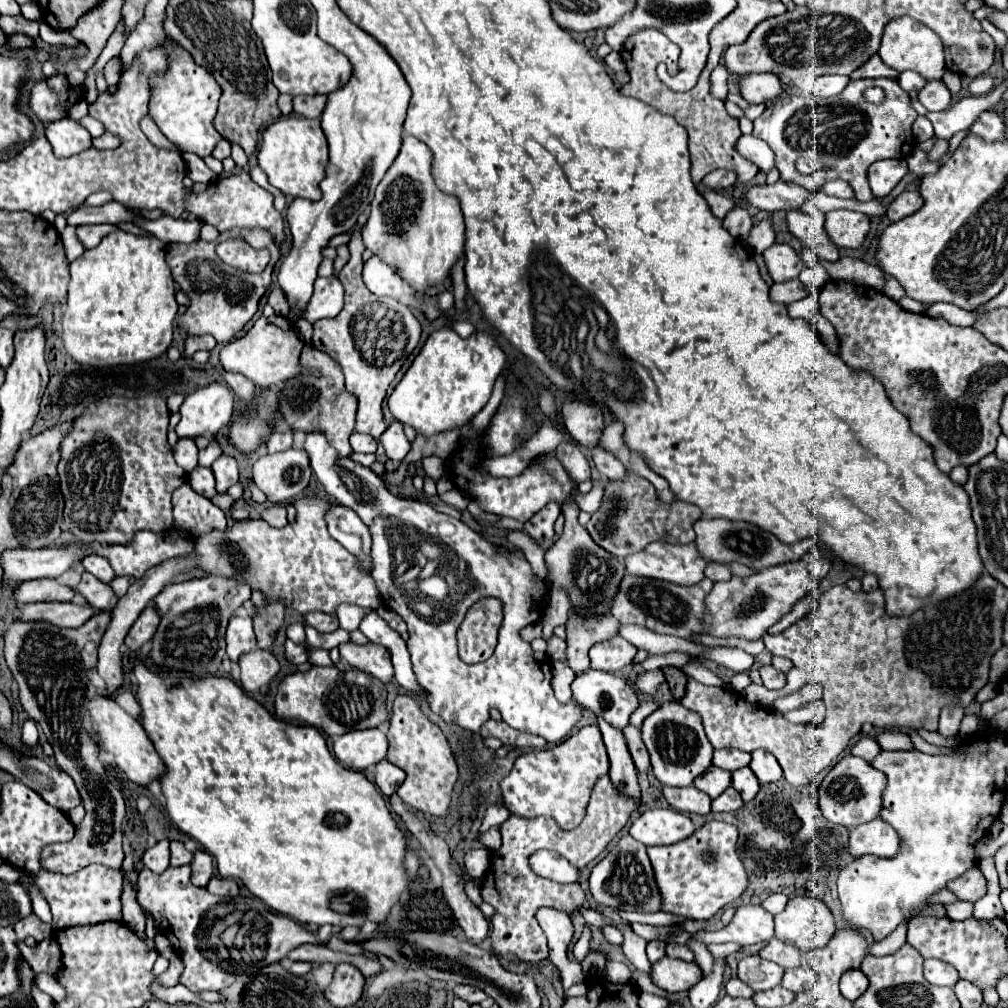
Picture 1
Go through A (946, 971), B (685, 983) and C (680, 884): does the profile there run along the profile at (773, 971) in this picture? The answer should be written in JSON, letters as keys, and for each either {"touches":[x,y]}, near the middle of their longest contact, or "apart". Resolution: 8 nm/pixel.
{"A":"apart","B":"apart","C":"apart"}

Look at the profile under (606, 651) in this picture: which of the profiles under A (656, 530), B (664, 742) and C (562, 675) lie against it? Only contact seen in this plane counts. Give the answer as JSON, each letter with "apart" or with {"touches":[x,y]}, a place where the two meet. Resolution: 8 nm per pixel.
{"A":"apart","B":"apart","C":"apart"}

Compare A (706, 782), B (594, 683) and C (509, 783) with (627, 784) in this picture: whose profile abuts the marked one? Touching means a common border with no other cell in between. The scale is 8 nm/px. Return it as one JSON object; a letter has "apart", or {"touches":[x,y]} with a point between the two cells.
{"A":"apart","B":{"touches":[609,724]},"C":{"touches":[605,748]}}

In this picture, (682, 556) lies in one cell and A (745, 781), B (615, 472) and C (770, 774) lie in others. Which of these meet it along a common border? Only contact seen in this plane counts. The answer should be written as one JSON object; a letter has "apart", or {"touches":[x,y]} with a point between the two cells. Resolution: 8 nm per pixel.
{"A":"apart","B":"apart","C":"apart"}

